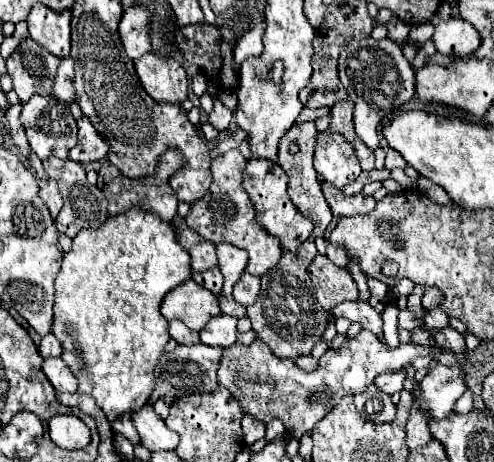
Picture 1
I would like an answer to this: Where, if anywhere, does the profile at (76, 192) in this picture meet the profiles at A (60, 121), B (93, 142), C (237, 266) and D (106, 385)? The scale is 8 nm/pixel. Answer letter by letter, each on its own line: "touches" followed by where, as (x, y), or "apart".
A: touches (55, 157)
B: touches (78, 162)
C: apart
D: touches (91, 227)

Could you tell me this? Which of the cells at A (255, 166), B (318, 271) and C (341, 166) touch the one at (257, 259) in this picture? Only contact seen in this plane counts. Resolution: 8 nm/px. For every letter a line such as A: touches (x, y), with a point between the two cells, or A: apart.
A: touches (255, 210)
B: apart
C: apart

